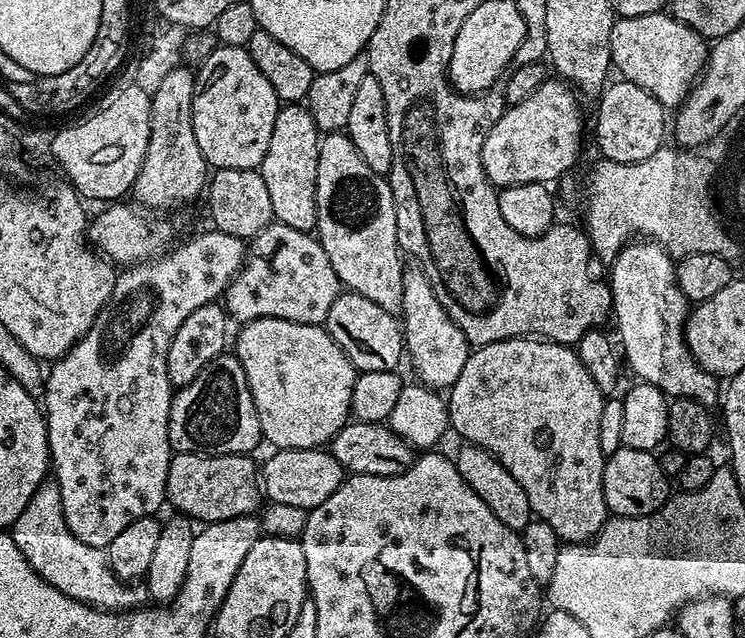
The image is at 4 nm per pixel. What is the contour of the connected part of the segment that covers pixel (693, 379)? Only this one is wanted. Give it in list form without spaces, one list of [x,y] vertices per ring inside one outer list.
[[[629,242],[618,253],[610,264],[612,270],[612,310],[611,315],[616,320],[616,328],[620,331],[618,344],[622,349],[623,359],[637,372],[639,379],[646,384],[658,386],[669,398],[690,398],[709,406],[715,405],[721,395],[722,388],[717,377],[713,376],[695,355],[690,351],[686,339],[686,325],[690,302],[682,294],[676,284],[676,264],[671,256],[664,251],[662,245],[653,242]]]

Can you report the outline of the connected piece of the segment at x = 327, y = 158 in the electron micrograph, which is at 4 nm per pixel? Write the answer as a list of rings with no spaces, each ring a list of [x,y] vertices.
[[[329,132],[321,139],[316,209],[318,218],[314,235],[319,240],[322,250],[326,250],[326,258],[330,258],[330,266],[334,266],[334,274],[341,285],[370,298],[370,302],[378,302],[382,310],[399,313],[406,265],[403,264],[405,261],[398,246],[392,187],[381,173],[370,170],[370,166],[362,162],[362,154],[358,154],[354,142],[344,132]]]

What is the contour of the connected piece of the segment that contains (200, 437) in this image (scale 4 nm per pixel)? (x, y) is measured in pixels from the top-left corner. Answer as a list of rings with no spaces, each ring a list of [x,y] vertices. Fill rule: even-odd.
[[[221,354],[214,357],[194,378],[194,382],[190,382],[173,395],[168,419],[168,437],[172,443],[173,453],[205,452],[211,456],[221,456],[222,454],[246,456],[255,453],[255,448],[262,444],[260,423],[252,391],[246,382],[246,370],[242,370],[242,362],[238,362],[235,354]]]

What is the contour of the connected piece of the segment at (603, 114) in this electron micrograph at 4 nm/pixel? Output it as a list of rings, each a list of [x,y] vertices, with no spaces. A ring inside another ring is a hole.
[[[623,78],[613,79],[600,93],[598,103],[596,144],[600,147],[599,155],[603,159],[614,163],[638,163],[665,147],[665,106],[658,102],[658,98],[654,98],[654,94],[646,94],[642,86],[634,86],[634,82]]]

